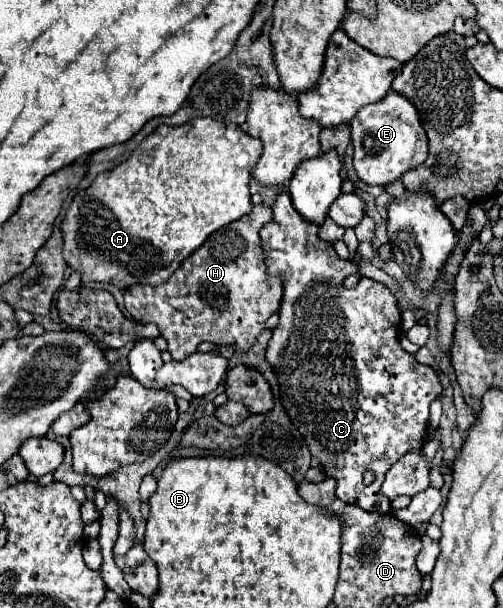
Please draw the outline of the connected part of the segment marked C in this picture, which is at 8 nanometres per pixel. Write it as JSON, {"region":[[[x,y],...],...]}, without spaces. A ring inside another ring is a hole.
{"region":[[[288,192],[278,194],[274,206],[274,218],[260,230],[262,248],[266,256],[268,276],[280,278],[284,296],[280,302],[280,322],[272,330],[272,338],[268,342],[266,360],[272,364],[274,374],[278,376],[280,386],[280,402],[290,416],[296,430],[304,436],[312,456],[316,456],[326,472],[326,476],[336,480],[336,496],[342,502],[350,502],[360,506],[362,510],[388,514],[392,510],[390,500],[378,492],[384,472],[390,470],[404,454],[418,452],[428,434],[428,410],[432,400],[442,392],[442,384],[438,374],[424,364],[418,364],[416,358],[402,350],[398,334],[400,334],[400,310],[394,294],[380,282],[360,276],[358,286],[352,290],[332,288],[332,304],[336,302],[338,324],[324,324],[320,316],[324,314],[324,304],[310,302],[308,292],[316,284],[342,284],[346,276],[358,274],[358,264],[352,260],[342,260],[332,244],[326,244],[318,236],[318,228],[314,224],[306,224],[302,216],[294,212],[290,204]],[[364,472],[372,472],[376,476],[374,486],[366,486],[362,482]]]}

